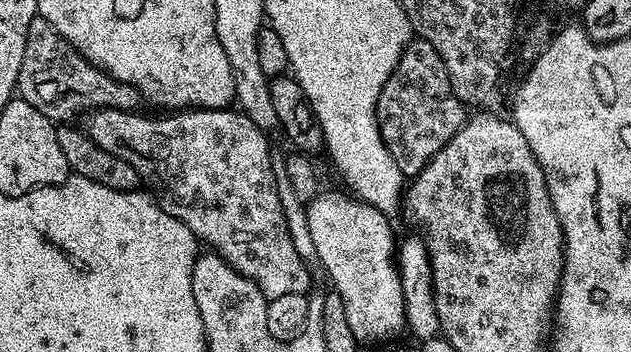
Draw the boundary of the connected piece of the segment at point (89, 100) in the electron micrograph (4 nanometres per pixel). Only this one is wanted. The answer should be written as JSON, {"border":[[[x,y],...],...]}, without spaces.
{"border":[[[38,16],[29,24],[17,94],[56,124],[70,123],[75,120],[71,118],[78,114],[86,115],[92,110],[134,111],[139,98],[141,102],[141,94],[136,87],[117,81],[106,70],[81,56],[81,52],[77,52],[69,40],[55,31],[53,24]]]}

